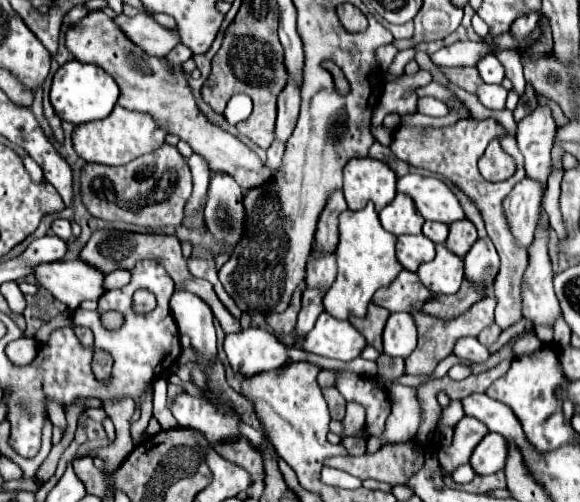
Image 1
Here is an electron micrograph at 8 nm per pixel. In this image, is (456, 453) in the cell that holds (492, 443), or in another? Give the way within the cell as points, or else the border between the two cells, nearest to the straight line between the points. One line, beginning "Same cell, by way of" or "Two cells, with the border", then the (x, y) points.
Two cells, with the border (469, 462), (476, 445), (489, 432)

